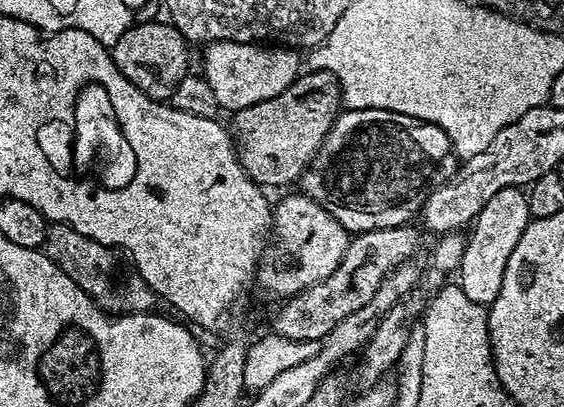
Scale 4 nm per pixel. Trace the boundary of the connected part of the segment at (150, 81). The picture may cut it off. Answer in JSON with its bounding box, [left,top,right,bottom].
[111,22,189,102]

